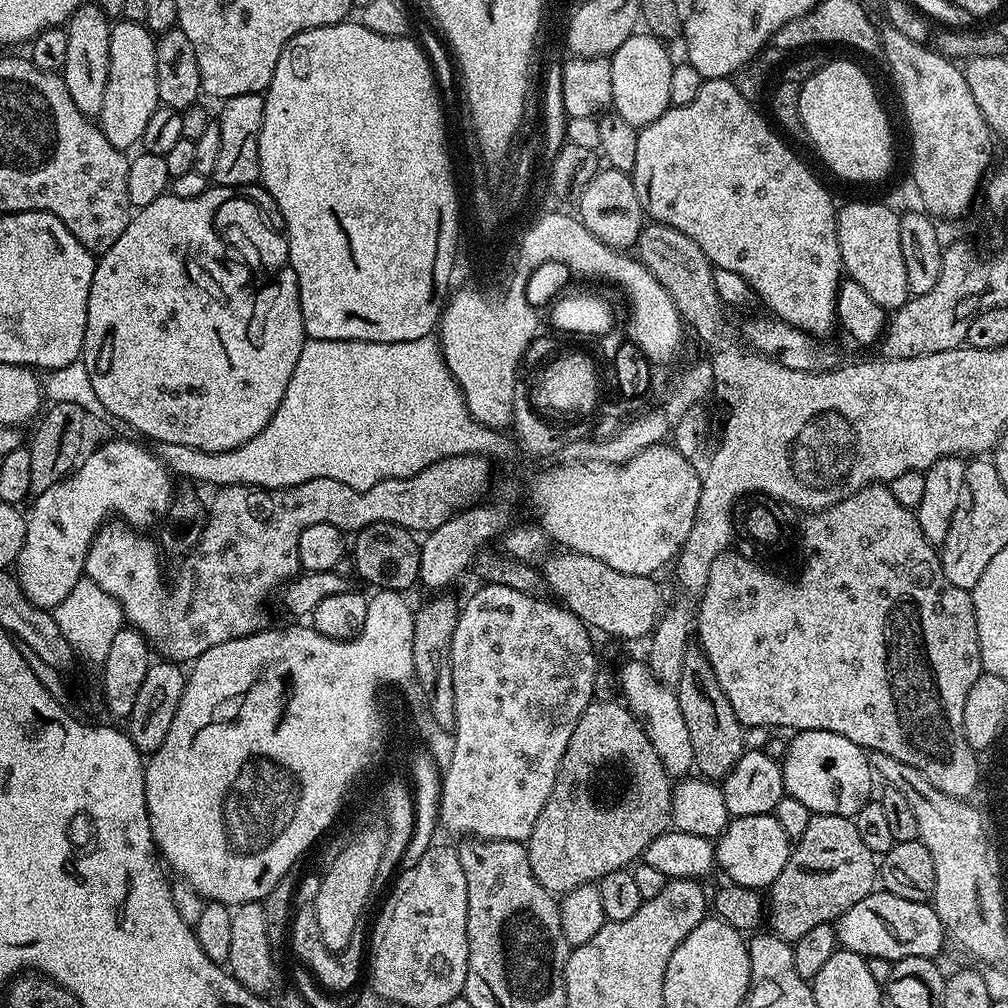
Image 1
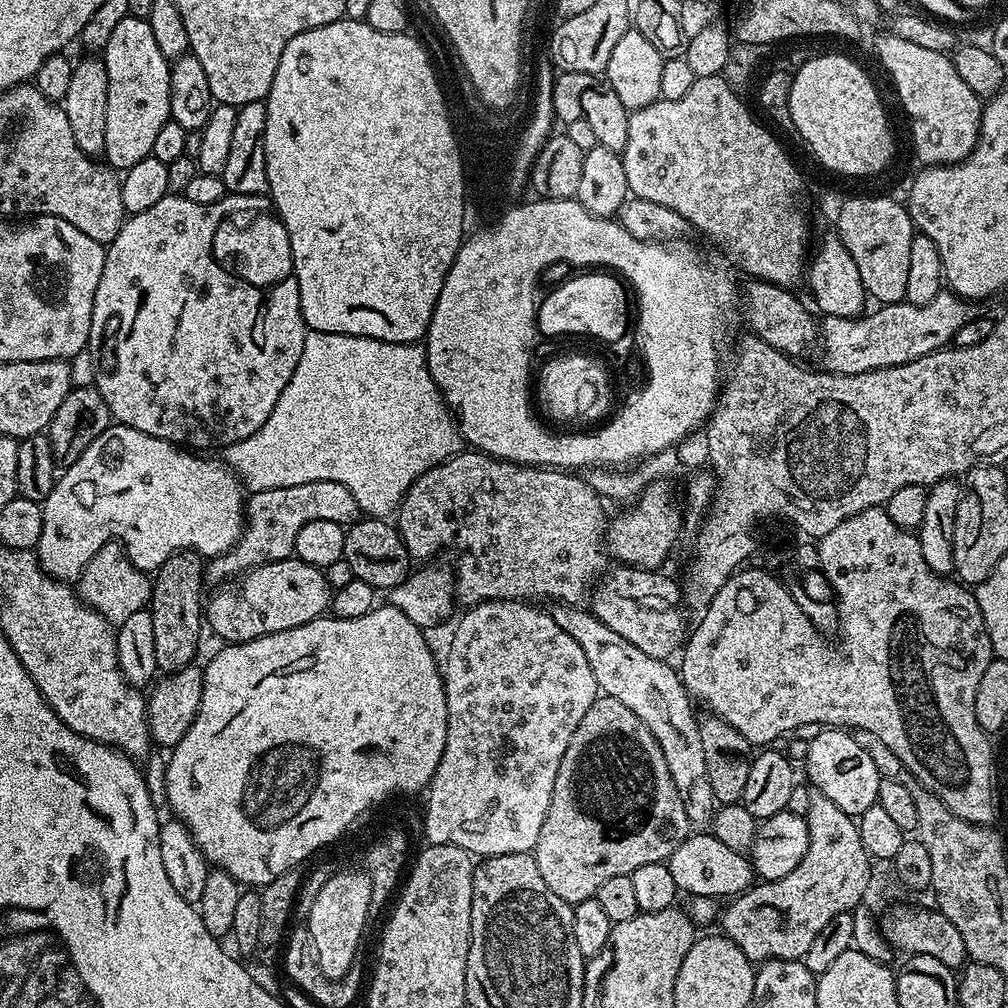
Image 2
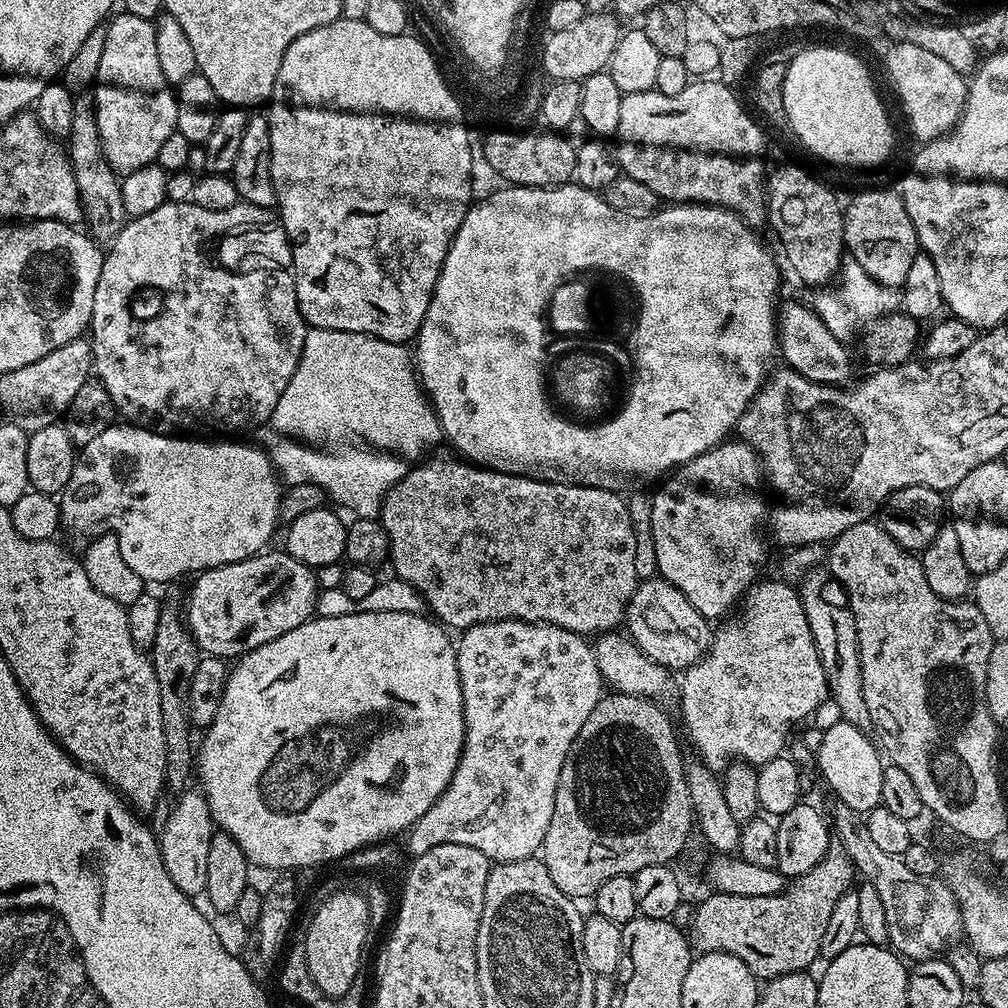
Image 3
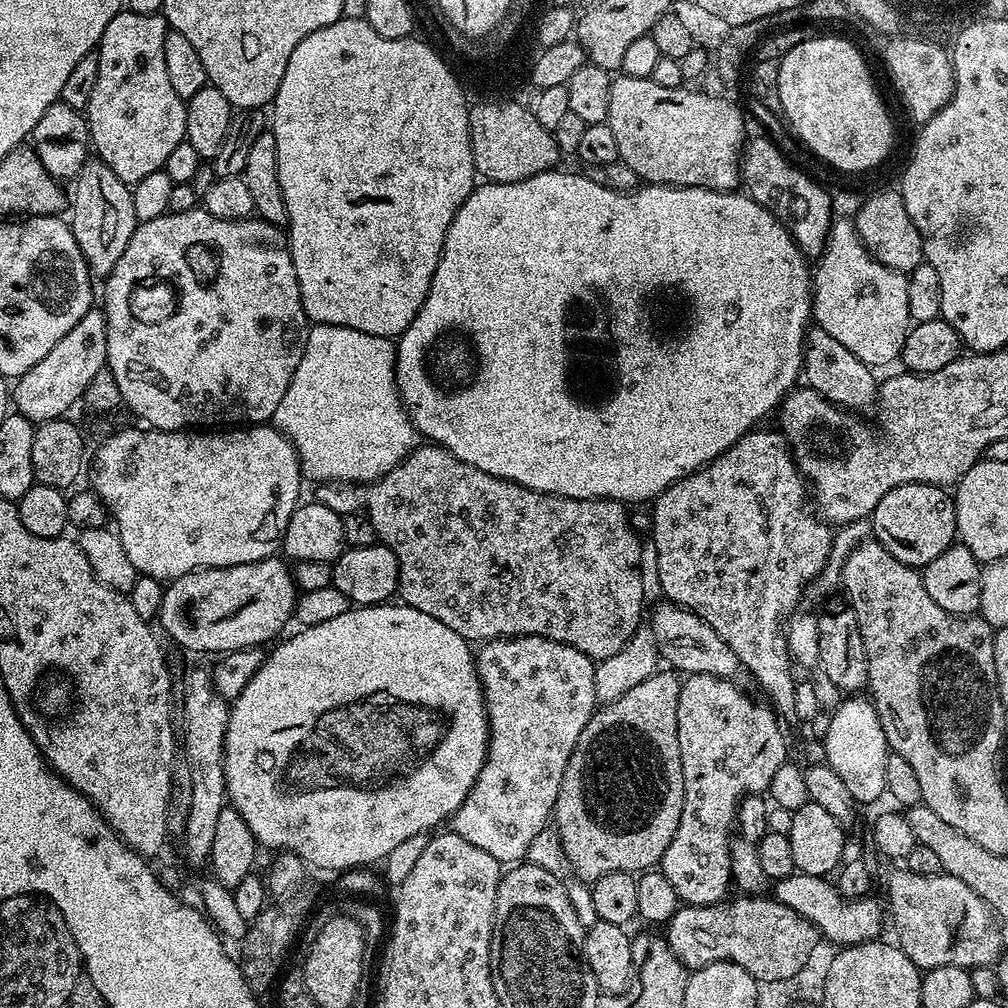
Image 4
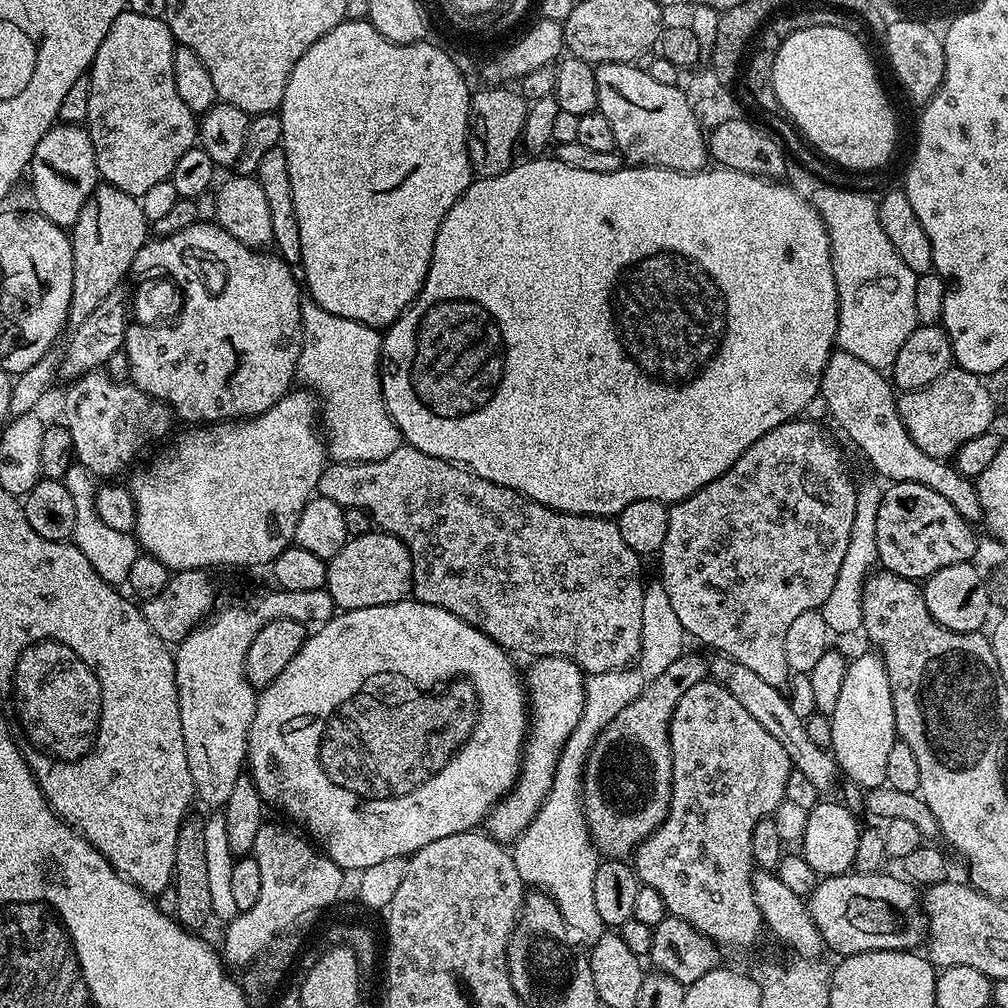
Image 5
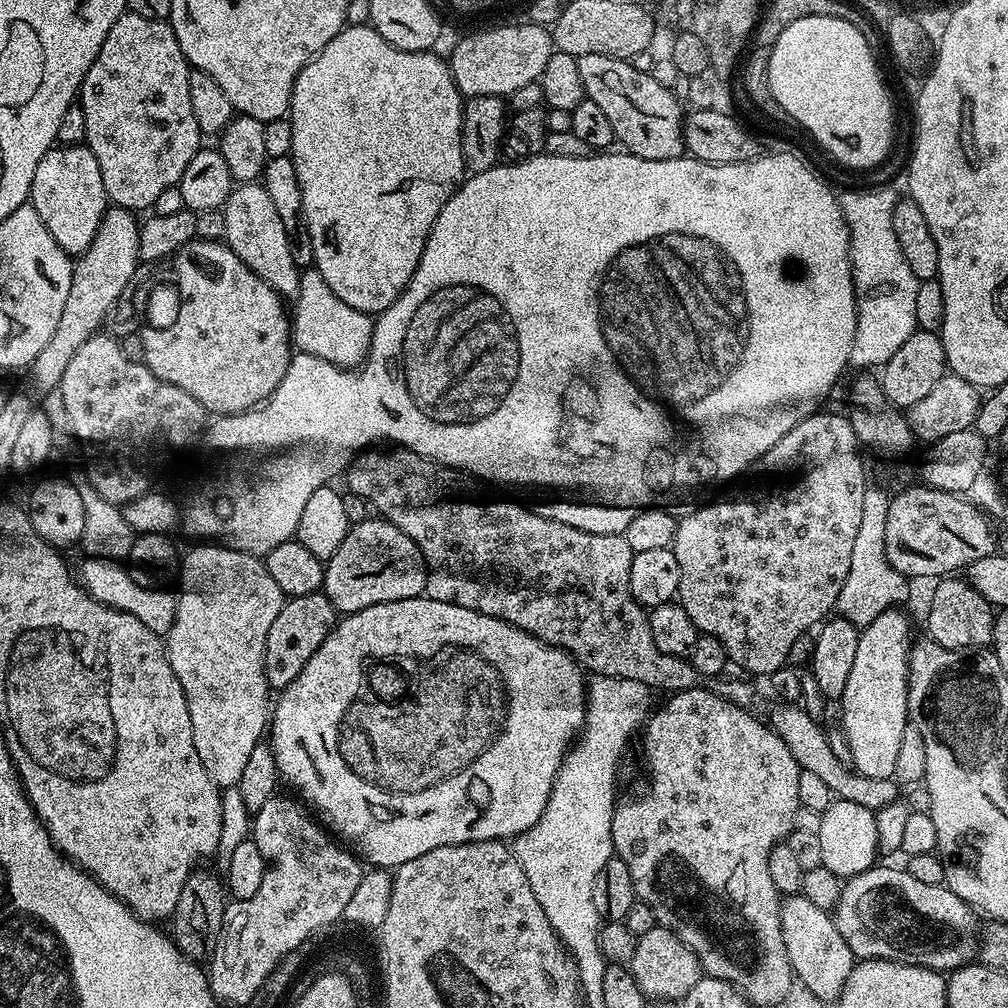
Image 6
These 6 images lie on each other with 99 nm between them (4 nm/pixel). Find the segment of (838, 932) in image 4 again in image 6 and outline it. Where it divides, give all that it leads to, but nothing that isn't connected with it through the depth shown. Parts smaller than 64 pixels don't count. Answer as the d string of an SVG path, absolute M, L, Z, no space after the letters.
M873 866L867 868L862 874L847 877L843 881L840 889L840 897L834 909L834 919L839 934L846 940L856 958L860 960L897 960L903 964L921 964L923 968L934 968L937 972L944 974L954 968L961 968L963 964L971 964L977 959L978 945L982 940L982 924L979 924L978 913L975 908L971 908L966 902L962 902L962 898L958 898L958 894L954 894L944 884L938 886L926 886L926 882L917 882L914 878L910 878L910 874L903 868L880 868L881 866Z

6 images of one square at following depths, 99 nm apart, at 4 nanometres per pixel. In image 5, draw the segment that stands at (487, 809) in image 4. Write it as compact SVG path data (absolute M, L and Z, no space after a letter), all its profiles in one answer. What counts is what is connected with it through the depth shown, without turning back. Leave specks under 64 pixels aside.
M542 656L531 661L526 672L526 684L530 689L530 727L524 742L524 755L520 761L520 774L516 777L516 785L510 792L505 792L500 801L492 807L486 817L486 831L493 840L515 842L520 835L534 822L542 802L546 802L546 794L550 794L550 786L554 786L554 770L558 766L558 758L562 754L562 746L566 746L566 738L574 734L574 726L578 726L578 718L582 718L584 705L585 673L572 660L561 656Z

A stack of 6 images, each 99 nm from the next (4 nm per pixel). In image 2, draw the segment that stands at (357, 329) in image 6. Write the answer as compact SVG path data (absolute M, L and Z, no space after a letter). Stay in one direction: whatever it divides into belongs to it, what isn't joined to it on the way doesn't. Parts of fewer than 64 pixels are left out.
M309 331L306 342L302 346L302 358L298 358L298 366L294 366L294 374L290 374L290 382L286 382L286 390L282 390L282 398L278 398L270 418L266 418L266 422L262 422L260 429L254 434L250 434L250 438L223 449L222 460L236 473L241 485L249 493L271 488L302 486L302 482L314 482L315 480L338 482L342 486L346 486L346 490L350 490L350 494L354 494L357 509L365 517L388 518L399 509L408 487L419 476L426 474L426 470L446 462L451 456L457 456L464 447L464 437L460 435L460 429L456 426L456 418L430 374L427 351L419 343L387 344L369 336L347 336L333 332Z

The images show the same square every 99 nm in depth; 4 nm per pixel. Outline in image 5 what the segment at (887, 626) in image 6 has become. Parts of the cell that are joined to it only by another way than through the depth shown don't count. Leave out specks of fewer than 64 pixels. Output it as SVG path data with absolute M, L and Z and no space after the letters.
M875 651L864 652L845 670L845 680L838 704L830 715L832 721L831 753L845 777L849 776L861 790L878 788L886 781L886 761L890 746L897 740L894 702L886 666Z

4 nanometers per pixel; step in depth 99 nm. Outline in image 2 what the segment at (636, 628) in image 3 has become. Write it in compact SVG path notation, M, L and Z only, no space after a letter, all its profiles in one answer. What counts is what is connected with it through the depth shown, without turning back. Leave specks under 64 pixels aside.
M631 566L614 568L605 571L591 589L590 611L650 658L667 661L672 655L675 657L686 640L681 585L677 581L675 584L664 570Z

